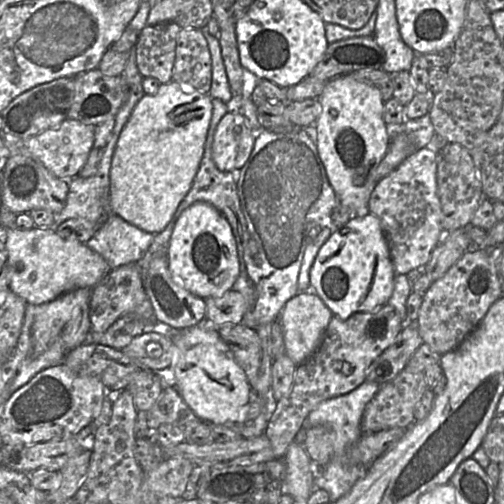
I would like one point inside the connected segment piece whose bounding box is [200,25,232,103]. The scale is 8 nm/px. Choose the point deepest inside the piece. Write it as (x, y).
(220, 88)

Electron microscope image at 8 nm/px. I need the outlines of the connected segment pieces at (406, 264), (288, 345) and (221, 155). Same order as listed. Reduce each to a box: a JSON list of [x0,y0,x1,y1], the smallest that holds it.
[[368,148,445,275],[279,292,333,365],[212,112,256,172]]

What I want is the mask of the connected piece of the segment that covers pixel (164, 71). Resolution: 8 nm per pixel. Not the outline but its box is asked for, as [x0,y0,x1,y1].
[135,21,181,84]

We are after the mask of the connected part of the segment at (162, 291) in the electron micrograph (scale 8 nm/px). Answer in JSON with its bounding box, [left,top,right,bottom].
[144,255,206,329]

